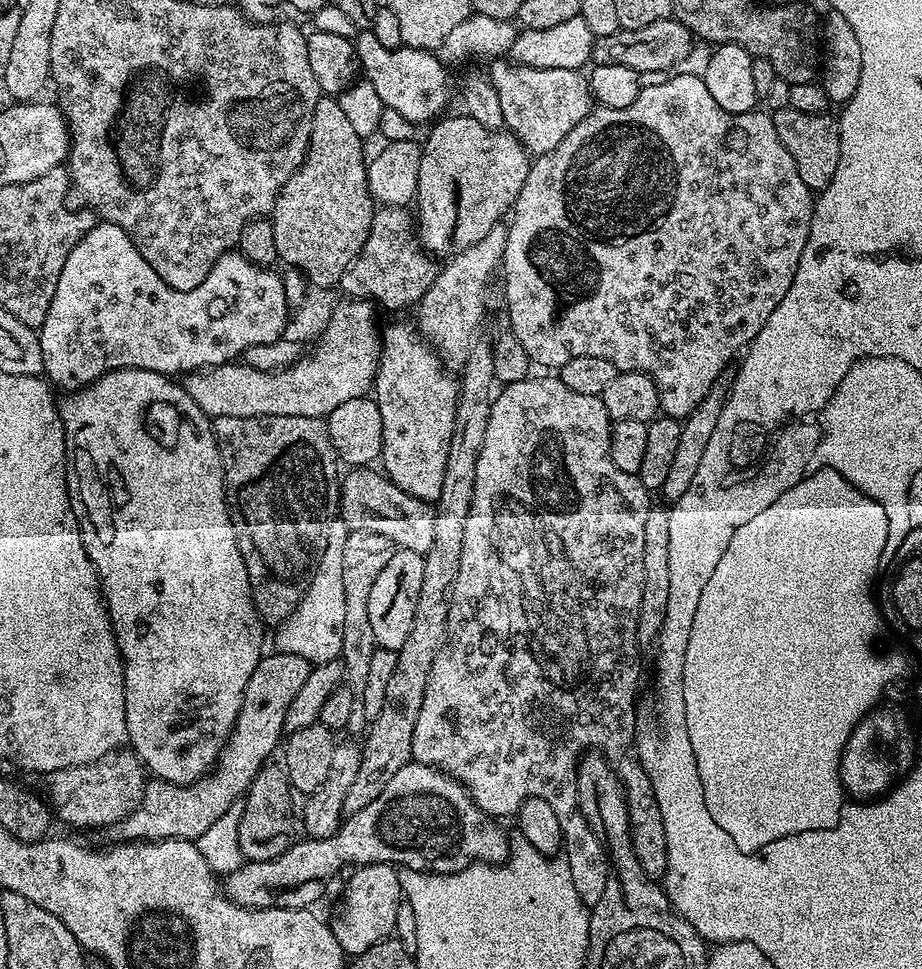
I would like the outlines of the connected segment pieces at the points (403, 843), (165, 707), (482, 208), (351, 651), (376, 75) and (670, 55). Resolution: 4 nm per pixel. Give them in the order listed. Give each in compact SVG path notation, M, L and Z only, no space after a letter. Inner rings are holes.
M409 762L386 782L386 790L382 790L370 806L351 813L333 836L321 840L300 838L278 858L241 863L241 868L234 869L225 880L223 877L222 891L240 908L308 908L323 894L324 883L338 875L347 864L391 864L397 869L438 874L457 872L477 862L498 865L508 859L510 836L496 824L499 823L472 801L472 795L453 776L428 764Z
M119 368L98 377L85 388L69 391L65 396L68 397L64 401L61 399L58 407L70 465L68 497L73 510L76 511L86 554L96 568L96 577L100 580L100 590L104 594L108 617L112 619L116 644L120 647L120 657L124 659L127 743L155 779L178 785L194 784L209 775L210 769L220 758L220 751L232 734L238 710L242 706L246 682L250 682L250 674L254 674L254 666L258 666L265 651L266 631L252 601L252 587L246 574L246 562L238 550L232 515L228 513L228 499L224 493L224 471L216 445L216 435L212 433L212 420L175 379L150 370Z
M465 114L446 117L441 117L432 126L426 142L423 141L414 199L417 241L426 252L438 258L451 258L480 242L515 205L531 168L529 155L511 132L489 131Z
M348 532L342 546L342 590L346 593L346 622L342 622L342 650L339 659L344 662L344 678L353 692L363 693L366 674L370 667L370 654L376 649L374 629L370 627L370 589L378 574L390 562L394 545L382 534Z
M360 30L355 34L357 35L354 36L355 59L358 61L359 71L362 73L363 79L377 90L383 107L396 110L402 118L408 119L417 126L423 126L427 120L435 121L444 112L442 110L448 104L447 70L449 69L439 55L422 48L405 48L403 46L387 48L382 46L382 42L378 42L378 38L374 38L374 34L370 30Z
M669 18L650 22L650 26L641 28L619 28L614 34L595 37L592 41L593 65L602 66L630 66L635 72L662 72L667 73L675 69L686 54L694 47L692 31L681 20Z

